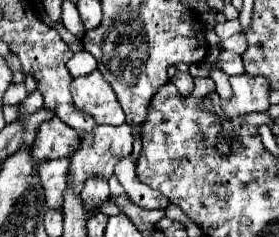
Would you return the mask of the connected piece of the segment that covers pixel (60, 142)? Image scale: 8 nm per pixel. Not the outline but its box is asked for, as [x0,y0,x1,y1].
[33,117,81,165]

